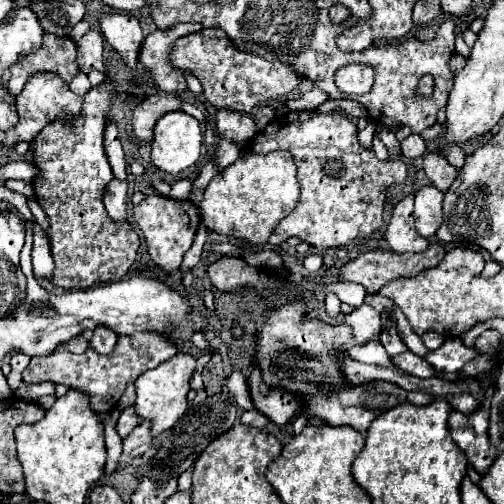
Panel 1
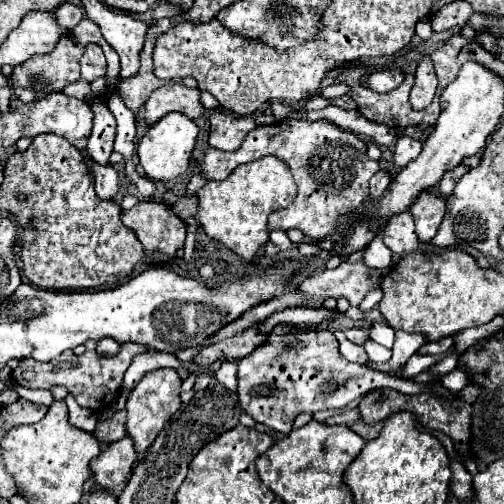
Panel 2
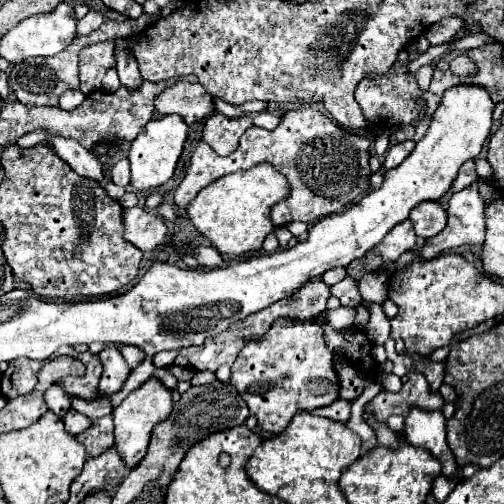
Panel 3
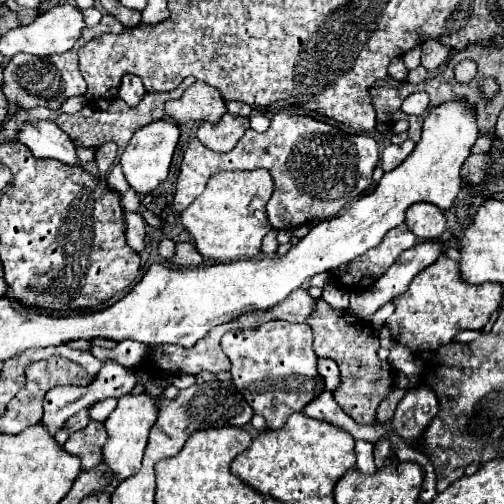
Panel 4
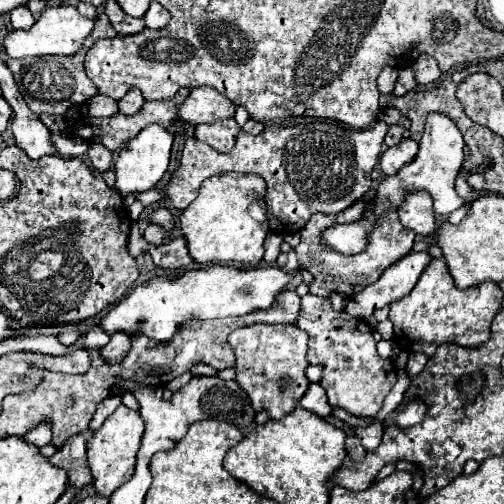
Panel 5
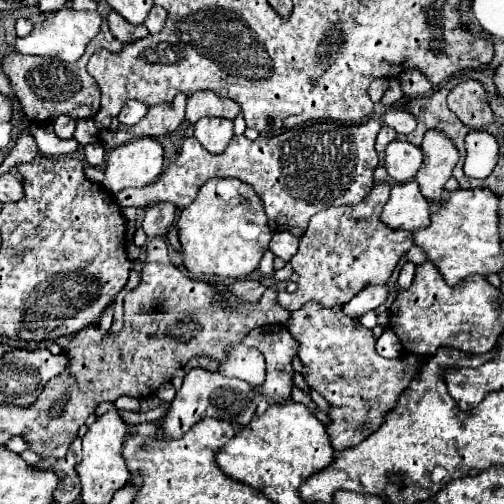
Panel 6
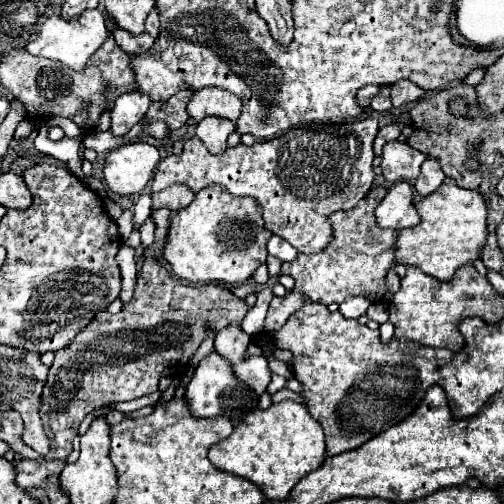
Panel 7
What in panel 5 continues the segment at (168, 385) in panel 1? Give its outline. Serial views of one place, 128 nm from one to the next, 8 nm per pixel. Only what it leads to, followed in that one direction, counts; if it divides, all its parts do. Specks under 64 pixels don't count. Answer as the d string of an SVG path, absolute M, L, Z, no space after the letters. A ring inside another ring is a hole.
M118 406L104 424L94 432L94 436L88 440L88 468L92 472L94 488L100 496L110 496L118 486L122 486L126 480L130 480L134 472L136 452L140 448L140 438L144 434L144 422L136 410L128 410L126 406Z

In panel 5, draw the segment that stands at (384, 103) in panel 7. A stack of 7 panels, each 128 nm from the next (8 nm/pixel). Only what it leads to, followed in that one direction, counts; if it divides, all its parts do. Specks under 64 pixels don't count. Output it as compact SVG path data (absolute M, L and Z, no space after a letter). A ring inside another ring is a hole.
M400 68L398 70L398 80L396 80L396 86L392 90L394 96L404 96L406 92L414 90L416 88L416 82L412 80L412 70L410 68Z

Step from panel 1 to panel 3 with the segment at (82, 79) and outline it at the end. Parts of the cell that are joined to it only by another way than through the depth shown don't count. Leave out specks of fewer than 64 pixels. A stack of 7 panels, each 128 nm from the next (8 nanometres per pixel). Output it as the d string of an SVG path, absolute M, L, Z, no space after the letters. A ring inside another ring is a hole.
M78 90L78 92L64 92L64 96L60 96L60 108L62 110L74 110L78 108L82 102L84 102L84 94Z

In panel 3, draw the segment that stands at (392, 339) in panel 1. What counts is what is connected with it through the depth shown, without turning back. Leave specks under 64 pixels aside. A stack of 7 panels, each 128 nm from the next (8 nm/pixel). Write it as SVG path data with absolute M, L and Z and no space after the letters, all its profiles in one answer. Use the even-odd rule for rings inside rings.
M362 300L360 306L368 308L370 312L370 322L366 324L366 336L374 342L374 344L384 344L386 338L390 336L390 324L388 318L382 310L382 302L366 302Z

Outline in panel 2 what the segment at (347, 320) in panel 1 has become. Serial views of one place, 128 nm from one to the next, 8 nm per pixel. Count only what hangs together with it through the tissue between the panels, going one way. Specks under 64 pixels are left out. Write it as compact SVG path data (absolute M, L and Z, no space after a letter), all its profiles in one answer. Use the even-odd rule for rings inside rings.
M378 286L378 288L372 288L372 290L366 294L366 298L362 300L360 308L362 308L362 310L370 310L370 308L374 308L380 300L382 300L382 288Z

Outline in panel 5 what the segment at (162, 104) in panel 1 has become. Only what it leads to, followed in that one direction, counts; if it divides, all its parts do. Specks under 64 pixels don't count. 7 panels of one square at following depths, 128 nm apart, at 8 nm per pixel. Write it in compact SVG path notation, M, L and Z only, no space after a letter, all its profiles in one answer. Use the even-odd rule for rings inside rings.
M200 86L190 90L188 100L180 106L180 120L188 124L200 122L216 122L224 118L232 118L236 112L236 104L226 96L216 92L214 88Z

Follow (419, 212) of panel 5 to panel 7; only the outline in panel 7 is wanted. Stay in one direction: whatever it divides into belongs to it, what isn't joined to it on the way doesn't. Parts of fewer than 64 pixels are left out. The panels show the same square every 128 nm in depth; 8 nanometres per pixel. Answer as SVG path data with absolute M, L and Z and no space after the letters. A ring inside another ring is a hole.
M396 182L388 188L388 194L376 208L376 222L382 228L402 230L418 224L420 216L412 208L414 204L414 190L408 182Z

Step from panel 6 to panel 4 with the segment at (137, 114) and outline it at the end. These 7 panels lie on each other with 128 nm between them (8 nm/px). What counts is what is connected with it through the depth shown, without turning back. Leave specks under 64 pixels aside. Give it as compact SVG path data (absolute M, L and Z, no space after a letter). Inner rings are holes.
M124 76L120 88L118 88L118 98L122 98L130 108L138 106L138 102L142 100L142 96L146 94L144 86L140 84L138 76Z

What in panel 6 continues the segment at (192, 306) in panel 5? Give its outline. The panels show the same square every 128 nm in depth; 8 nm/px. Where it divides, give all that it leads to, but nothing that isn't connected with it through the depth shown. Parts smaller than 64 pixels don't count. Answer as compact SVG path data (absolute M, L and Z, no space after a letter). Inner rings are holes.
M246 278L246 280L236 280L236 282L230 286L230 290L232 290L234 296L238 296L238 298L244 300L244 302L256 302L256 300L262 298L262 294L264 294L266 288L264 288L258 280Z

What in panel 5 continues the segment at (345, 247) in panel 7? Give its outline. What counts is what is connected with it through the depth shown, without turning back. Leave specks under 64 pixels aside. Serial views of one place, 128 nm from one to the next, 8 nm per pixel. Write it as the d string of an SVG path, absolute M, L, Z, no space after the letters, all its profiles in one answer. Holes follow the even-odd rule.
M358 200L356 204L352 204L350 208L342 210L340 214L314 214L308 220L308 224L300 230L300 244L294 248L294 252L298 256L300 268L308 270L314 276L312 284L308 286L310 294L320 296L320 298L330 298L332 294L342 294L346 298L352 298L352 294L358 294L368 284L376 282L386 268L390 268L394 262L398 262L400 258L404 258L412 250L416 234L412 230L406 230L400 224L396 210L388 212L388 214L382 214L376 220L374 230L368 236L368 246L360 254L344 256L344 254L334 252L334 250L330 250L328 246L322 244L322 232L326 228L330 228L330 226L334 226L335 224L347 224L360 220L364 212L366 212L366 208L368 210L372 208L370 202L372 200Z

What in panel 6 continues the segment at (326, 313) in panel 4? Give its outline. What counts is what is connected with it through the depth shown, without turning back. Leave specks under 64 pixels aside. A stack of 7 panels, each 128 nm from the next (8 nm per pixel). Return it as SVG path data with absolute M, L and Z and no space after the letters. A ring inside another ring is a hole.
M308 302L292 312L286 328L300 344L298 358L304 366L302 376L306 384L320 392L330 404L328 436L336 452L352 448L376 432L386 414L396 408L400 394L420 374L426 362L424 356L410 352L394 360L382 358L374 350L372 330L364 328L358 320L328 310L316 302Z

